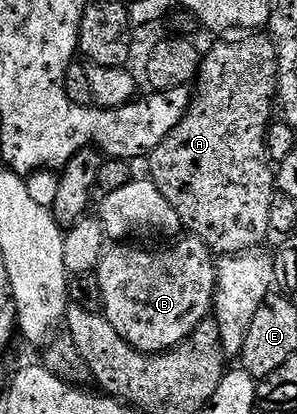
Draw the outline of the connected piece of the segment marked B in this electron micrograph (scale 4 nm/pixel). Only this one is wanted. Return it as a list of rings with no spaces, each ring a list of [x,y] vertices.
[[[179,238],[174,241],[179,243],[163,251],[114,245],[98,263],[101,310],[112,329],[138,351],[161,353],[178,346],[211,314],[218,275],[216,256],[201,239],[186,238],[190,239]]]

